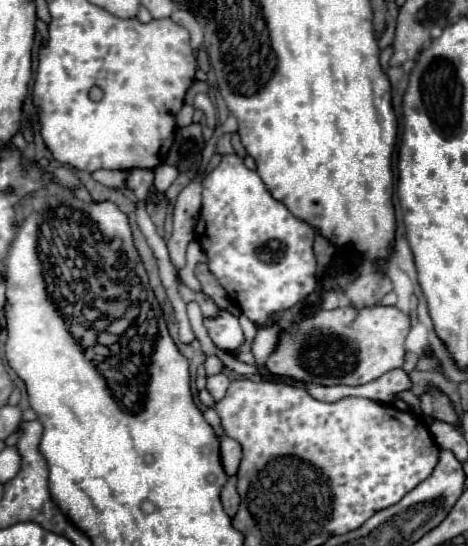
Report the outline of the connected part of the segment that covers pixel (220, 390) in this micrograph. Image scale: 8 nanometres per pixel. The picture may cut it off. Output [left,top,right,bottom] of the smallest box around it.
[206,373,230,401]

